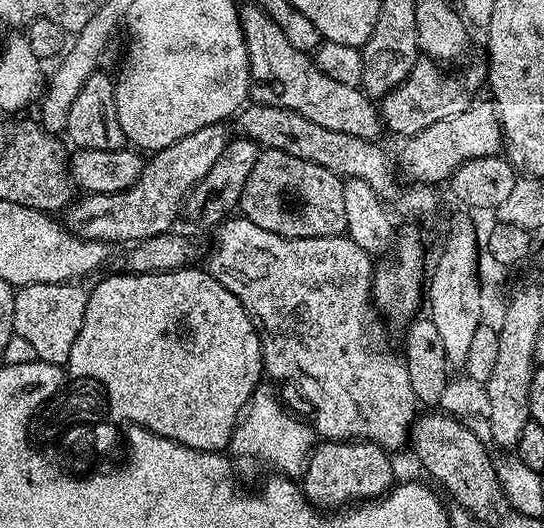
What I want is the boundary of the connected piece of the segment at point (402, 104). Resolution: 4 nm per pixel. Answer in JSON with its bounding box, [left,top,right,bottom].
[378,58,486,138]

